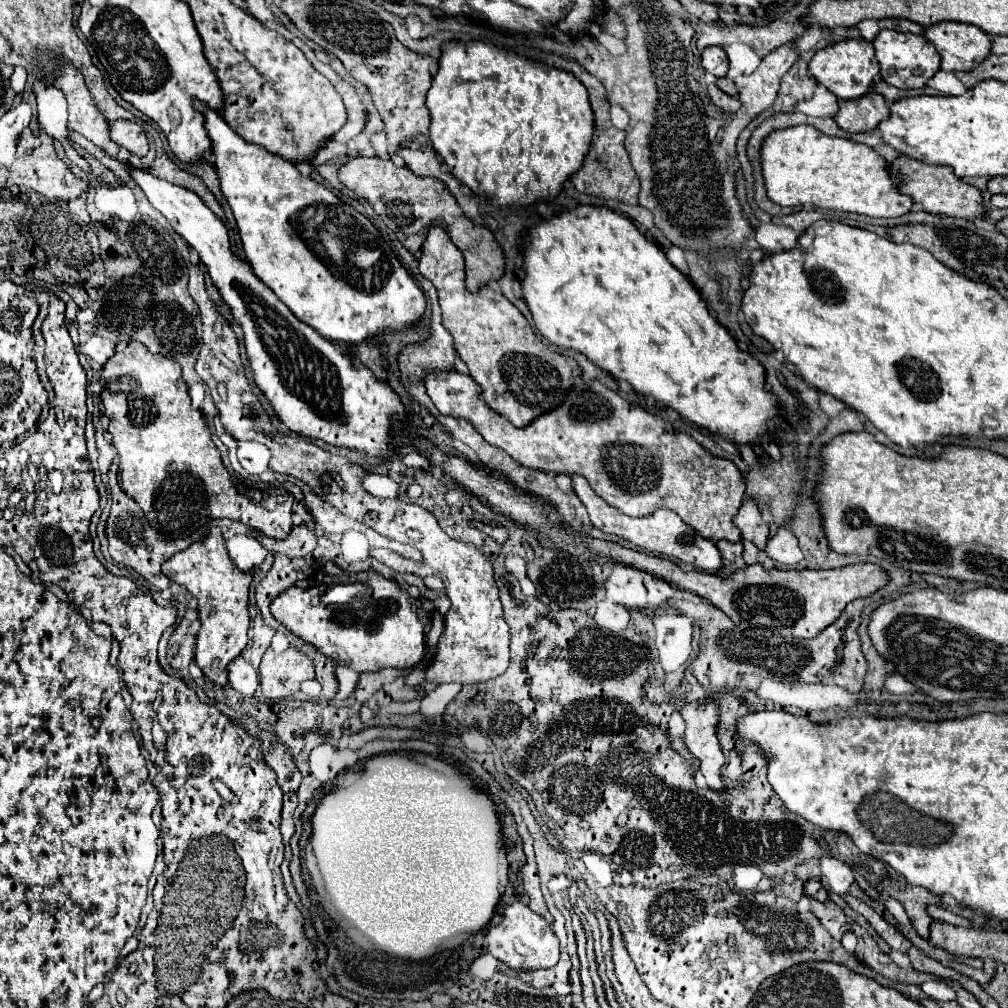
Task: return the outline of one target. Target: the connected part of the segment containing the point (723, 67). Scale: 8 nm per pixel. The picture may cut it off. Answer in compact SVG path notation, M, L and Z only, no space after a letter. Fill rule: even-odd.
M709 46L703 50L701 54L701 62L703 62L703 68L707 72L711 72L713 76L721 78L721 76L727 76L727 70L729 70L729 58L725 54L725 50L721 46Z

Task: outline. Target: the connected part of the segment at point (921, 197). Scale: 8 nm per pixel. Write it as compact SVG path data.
M901 156L899 160L895 160L891 164L893 164L891 166L893 170L903 172L901 192L909 194L927 212L941 214L941 216L953 216L953 218L967 218L967 220L979 220L979 218L987 216L981 192L975 186L969 186L961 178L957 178L949 166L921 164L919 160L911 160L907 156Z

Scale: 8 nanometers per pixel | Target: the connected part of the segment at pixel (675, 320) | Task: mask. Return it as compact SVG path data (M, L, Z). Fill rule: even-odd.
M577 206L571 212L563 212L559 216L553 216L549 220L543 220L535 224L529 230L531 242L525 248L523 256L523 266L525 266L525 278L521 280L525 302L529 310L533 312L533 320L537 330L555 346L565 348L565 350L575 350L585 354L595 366L599 366L603 372L611 374L617 380L625 380L631 384L631 388L647 398L653 398L657 404L663 404L669 410L675 410L685 422L707 430L711 434L725 436L727 442L737 444L737 446L761 446L763 436L769 436L769 420L779 416L781 402L777 402L777 396L773 392L765 390L765 368L751 358L749 352L741 352L737 342L731 338L725 326L721 326L709 312L707 302L701 300L701 294L693 288L693 284L667 260L665 252L655 244L651 238L647 238L643 232L637 230L637 226L627 220L625 216L609 210L609 208L595 208L595 206Z

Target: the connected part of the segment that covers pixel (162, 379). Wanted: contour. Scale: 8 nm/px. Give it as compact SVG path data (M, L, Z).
M129 342L123 352L113 354L101 376L103 392L101 402L105 406L105 416L109 418L109 432L113 434L113 446L121 456L119 466L119 486L143 508L149 524L165 534L163 538L185 538L191 536L199 526L215 520L215 518L231 518L239 520L245 526L265 532L269 538L283 540L289 536L291 522L291 506L293 494L285 488L271 490L250 489L253 498L241 496L221 462L219 450L215 448L209 428L203 420L203 412L191 406L191 398L187 394L187 384L181 378L181 366L167 356L151 354L141 342Z

